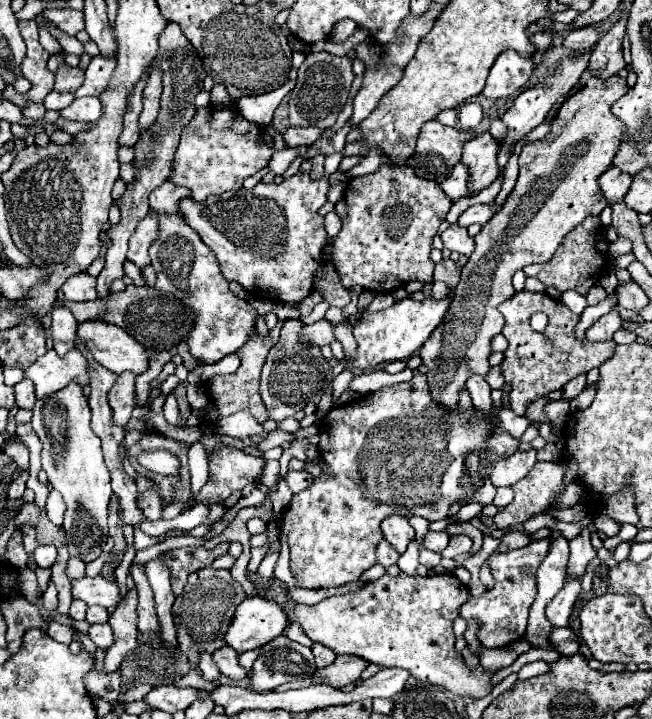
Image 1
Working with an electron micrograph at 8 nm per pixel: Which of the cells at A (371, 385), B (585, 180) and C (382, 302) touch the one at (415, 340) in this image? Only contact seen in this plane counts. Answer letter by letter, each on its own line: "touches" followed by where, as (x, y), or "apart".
A: touches (374, 369)
B: touches (437, 324)
C: touches (380, 309)

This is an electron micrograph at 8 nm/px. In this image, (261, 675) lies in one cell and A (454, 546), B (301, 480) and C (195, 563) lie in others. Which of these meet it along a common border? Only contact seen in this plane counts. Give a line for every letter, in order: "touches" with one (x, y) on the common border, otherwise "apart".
A: apart
B: apart
C: apart

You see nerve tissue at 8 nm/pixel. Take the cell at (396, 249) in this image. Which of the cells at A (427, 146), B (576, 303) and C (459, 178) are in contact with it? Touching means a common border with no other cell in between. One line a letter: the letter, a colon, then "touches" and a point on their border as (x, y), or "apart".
A: touches (414, 171)
B: apart
C: touches (445, 193)

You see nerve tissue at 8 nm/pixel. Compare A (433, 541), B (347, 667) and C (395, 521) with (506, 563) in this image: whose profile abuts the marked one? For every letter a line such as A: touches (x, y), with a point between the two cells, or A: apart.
A: apart
B: apart
C: apart

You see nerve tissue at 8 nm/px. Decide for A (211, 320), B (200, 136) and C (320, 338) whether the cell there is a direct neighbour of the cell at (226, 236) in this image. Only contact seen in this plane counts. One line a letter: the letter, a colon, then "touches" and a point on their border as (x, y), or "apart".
A: touches (206, 246)
B: touches (232, 190)
C: apart

